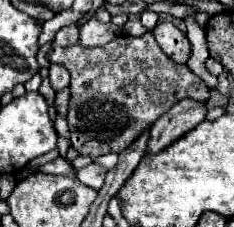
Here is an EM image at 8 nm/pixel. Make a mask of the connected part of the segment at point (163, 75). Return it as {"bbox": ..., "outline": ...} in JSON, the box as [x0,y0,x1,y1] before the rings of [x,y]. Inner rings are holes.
{"bbox":[47,32,209,158],"outline":[[[145,32],[139,38],[119,34],[113,42],[95,48],[85,48],[81,44],[65,48],[55,46],[47,52],[47,60],[65,66],[71,74],[67,122],[71,130],[71,146],[81,156],[97,158],[109,152],[119,154],[179,100],[193,98],[201,104],[209,100],[207,84],[185,64],[171,62],[159,50],[151,32]]]}

